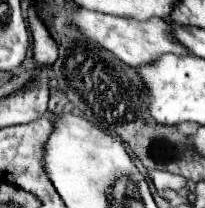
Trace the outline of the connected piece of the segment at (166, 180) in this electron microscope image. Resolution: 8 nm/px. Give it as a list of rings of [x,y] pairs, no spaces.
[[[150,170],[148,171],[148,175],[152,178],[152,182],[154,182],[157,190],[176,190],[176,192],[180,192],[180,190],[188,188],[188,182],[184,178],[174,176],[174,174],[165,170]]]

